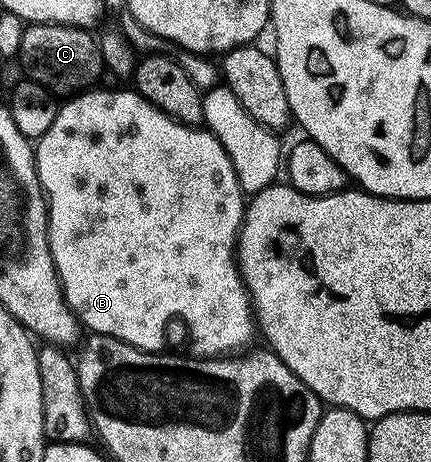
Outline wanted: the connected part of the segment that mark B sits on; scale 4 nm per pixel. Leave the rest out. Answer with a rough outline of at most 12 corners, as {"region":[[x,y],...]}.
{"region":[[82,91],[35,144],[90,333],[255,336],[212,132]]}

